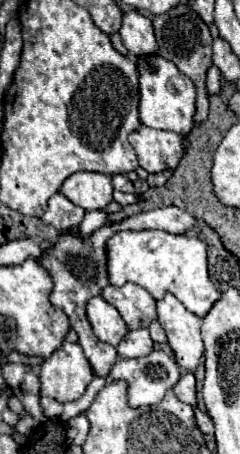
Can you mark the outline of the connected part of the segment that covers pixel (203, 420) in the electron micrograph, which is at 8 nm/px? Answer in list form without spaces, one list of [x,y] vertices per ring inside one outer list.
[[[198,408],[194,410],[196,412],[196,422],[198,422],[198,428],[204,432],[204,434],[214,434],[214,424],[210,420],[210,416],[206,412],[200,412]]]

